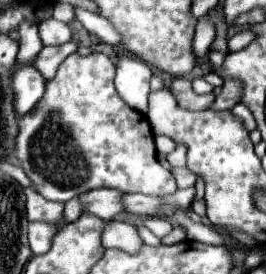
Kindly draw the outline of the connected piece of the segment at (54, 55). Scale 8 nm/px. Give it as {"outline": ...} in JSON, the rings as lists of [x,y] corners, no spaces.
{"outline":[[[68,41],[68,43],[64,43],[64,45],[44,47],[44,49],[40,51],[40,55],[36,57],[34,65],[36,65],[36,69],[44,75],[44,79],[50,81],[50,79],[56,75],[58,65],[60,65],[68,55],[76,53],[76,49],[78,49],[78,43],[74,43],[74,41]]]}

